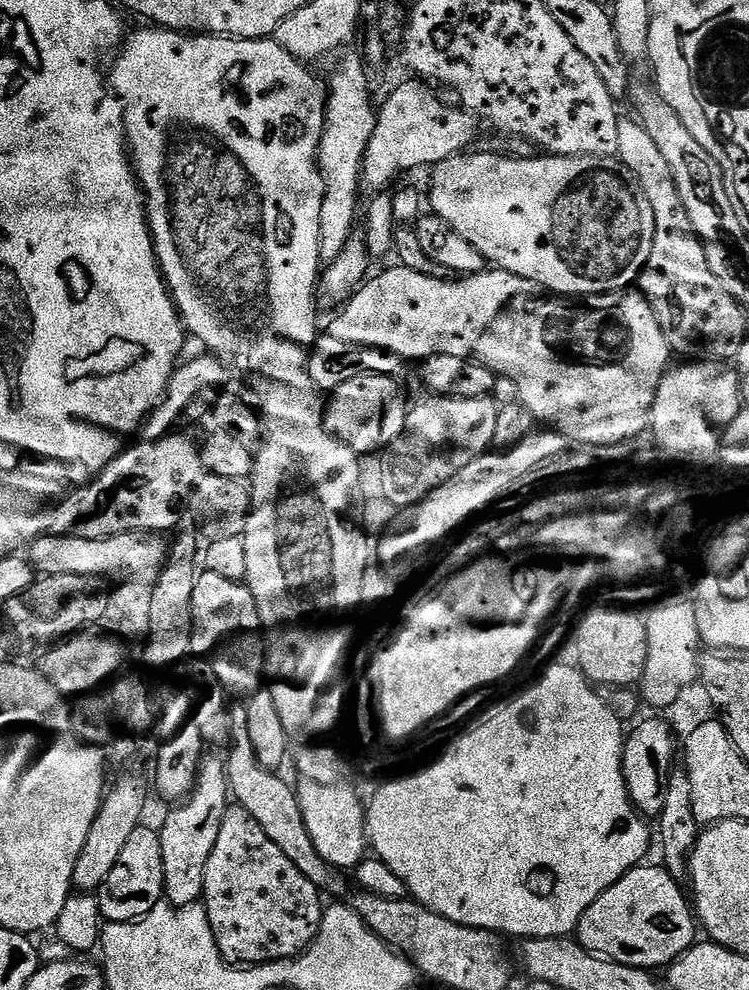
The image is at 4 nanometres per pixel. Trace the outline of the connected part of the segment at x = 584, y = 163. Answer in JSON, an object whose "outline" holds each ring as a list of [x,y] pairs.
{"outline":[[[465,151],[454,154],[449,160],[435,165],[432,172],[432,208],[435,215],[441,216],[448,227],[452,228],[466,242],[470,242],[484,256],[489,265],[497,269],[518,274],[527,280],[542,285],[559,296],[593,296],[603,292],[628,290],[639,281],[640,272],[650,258],[650,250],[654,246],[654,209],[650,206],[650,198],[642,190],[631,172],[616,156],[550,156],[536,154],[533,160],[515,160],[512,156],[495,156],[492,152]]]}

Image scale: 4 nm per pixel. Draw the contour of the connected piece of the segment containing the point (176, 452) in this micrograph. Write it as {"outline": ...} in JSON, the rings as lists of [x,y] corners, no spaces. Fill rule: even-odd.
{"outline":[[[180,434],[125,447],[99,474],[69,492],[51,509],[51,531],[58,536],[91,540],[123,532],[167,533],[167,528],[179,522],[184,503],[191,501],[201,476],[205,475],[201,445],[188,436],[176,435]]]}

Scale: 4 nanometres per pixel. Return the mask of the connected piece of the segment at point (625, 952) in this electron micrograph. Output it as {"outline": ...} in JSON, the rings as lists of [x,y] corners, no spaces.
{"outline":[[[637,866],[630,869],[618,883],[610,886],[610,890],[602,893],[598,902],[594,902],[594,906],[590,906],[590,910],[586,910],[586,914],[582,914],[574,936],[586,951],[594,953],[595,956],[603,956],[605,960],[613,960],[635,968],[649,970],[661,968],[664,970],[697,943],[698,921],[685,889],[684,892],[680,889],[681,881],[672,877],[667,868],[663,866],[644,867]]]}

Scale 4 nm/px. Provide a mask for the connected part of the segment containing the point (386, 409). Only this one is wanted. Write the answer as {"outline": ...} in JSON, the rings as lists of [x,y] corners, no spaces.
{"outline":[[[362,372],[345,378],[337,388],[331,389],[324,410],[324,425],[357,454],[383,453],[385,448],[402,434],[408,421],[410,400],[404,397],[397,377],[383,372]]]}

